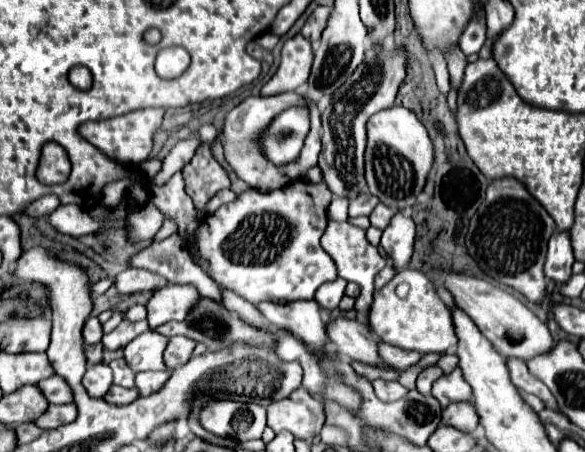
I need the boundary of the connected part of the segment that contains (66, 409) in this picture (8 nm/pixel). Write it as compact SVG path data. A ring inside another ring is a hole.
M70 402L70 404L62 404L62 406L50 406L38 420L36 424L42 428L42 430L54 430L58 426L64 426L68 422L74 422L76 420L76 404Z

